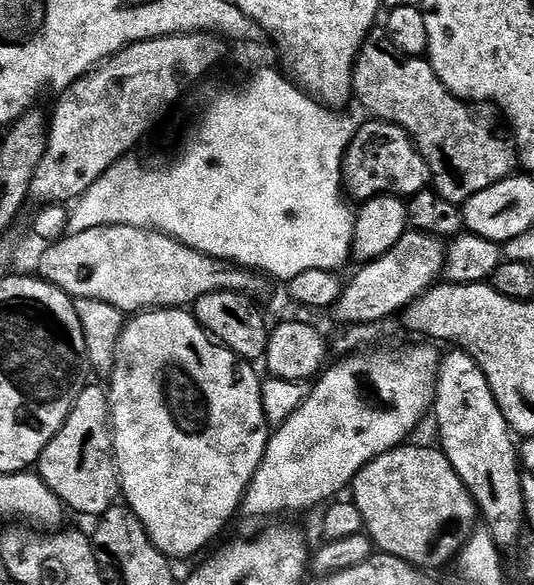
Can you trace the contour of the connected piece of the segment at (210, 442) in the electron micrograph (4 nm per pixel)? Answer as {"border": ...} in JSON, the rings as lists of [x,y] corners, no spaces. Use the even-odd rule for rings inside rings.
{"border":[[[155,308],[142,310],[131,315],[125,321],[123,330],[118,335],[114,368],[108,377],[108,395],[110,397],[110,426],[114,437],[114,463],[120,481],[120,496],[125,507],[130,508],[140,518],[148,538],[164,555],[192,556],[206,547],[216,536],[220,535],[226,523],[239,511],[242,496],[249,486],[250,479],[258,473],[260,462],[266,453],[266,443],[270,441],[272,432],[266,423],[266,411],[262,405],[263,381],[258,381],[258,372],[253,363],[243,360],[231,348],[218,343],[205,328],[199,324],[193,311],[181,308]],[[176,426],[184,426],[184,436]]]}

